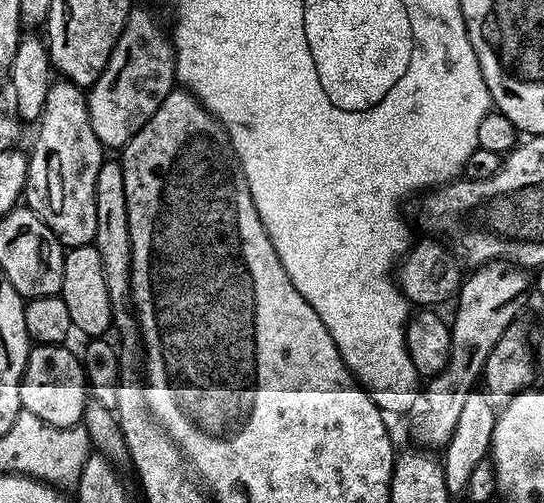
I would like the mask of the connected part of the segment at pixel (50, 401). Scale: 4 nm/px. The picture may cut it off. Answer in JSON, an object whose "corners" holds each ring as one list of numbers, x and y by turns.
{"corners":[[36,345,29,348,24,374,20,380,20,408,30,415,38,415,38,419,50,423,54,427,74,427,84,419,84,409,90,400,88,380,84,378,84,367,80,364,79,356,63,345]]}

